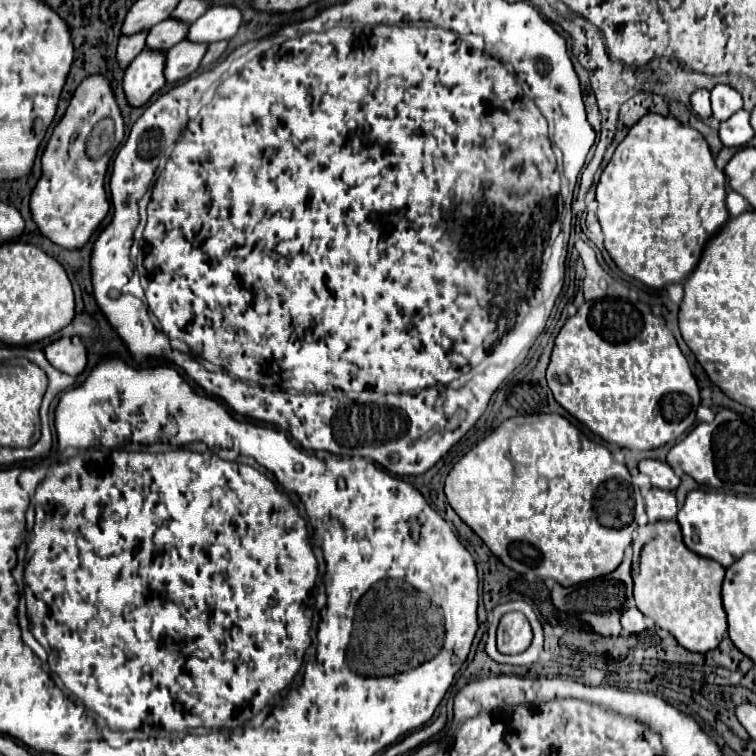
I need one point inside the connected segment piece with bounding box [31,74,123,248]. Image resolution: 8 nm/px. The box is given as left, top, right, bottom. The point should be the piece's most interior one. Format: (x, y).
(69, 202)

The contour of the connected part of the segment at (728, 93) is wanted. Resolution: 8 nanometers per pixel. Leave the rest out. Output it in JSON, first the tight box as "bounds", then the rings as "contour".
{"bounds":[711,84,743,120],"contour":[[[717,84],[711,90],[711,110],[713,110],[713,118],[727,120],[729,116],[733,116],[737,110],[743,108],[743,100],[741,94],[725,84]]]}

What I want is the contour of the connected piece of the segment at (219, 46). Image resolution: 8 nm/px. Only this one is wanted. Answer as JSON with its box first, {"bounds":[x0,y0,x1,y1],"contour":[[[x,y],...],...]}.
{"bounds":[201,40,227,68],"contour":[[[219,40],[219,42],[213,42],[213,44],[209,44],[209,48],[207,48],[207,54],[205,54],[205,58],[203,58],[201,66],[205,68],[205,66],[213,64],[215,60],[219,60],[219,56],[221,56],[225,50],[227,50],[227,42],[225,42],[225,40]]]}

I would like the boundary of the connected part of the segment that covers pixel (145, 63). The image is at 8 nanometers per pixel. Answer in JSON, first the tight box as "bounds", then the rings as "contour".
{"bounds":[123,48,165,106],"contour":[[[143,48],[129,64],[123,78],[123,90],[131,106],[145,104],[157,90],[165,86],[165,52]]]}

